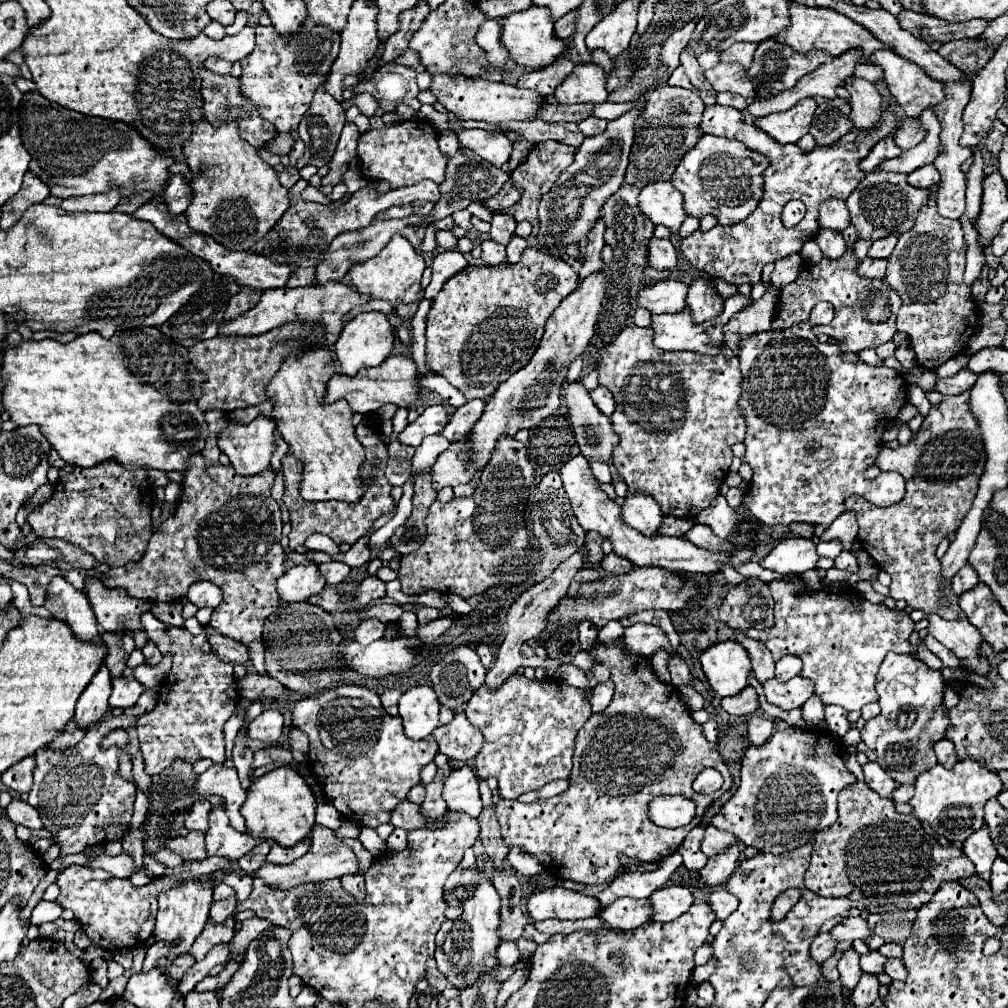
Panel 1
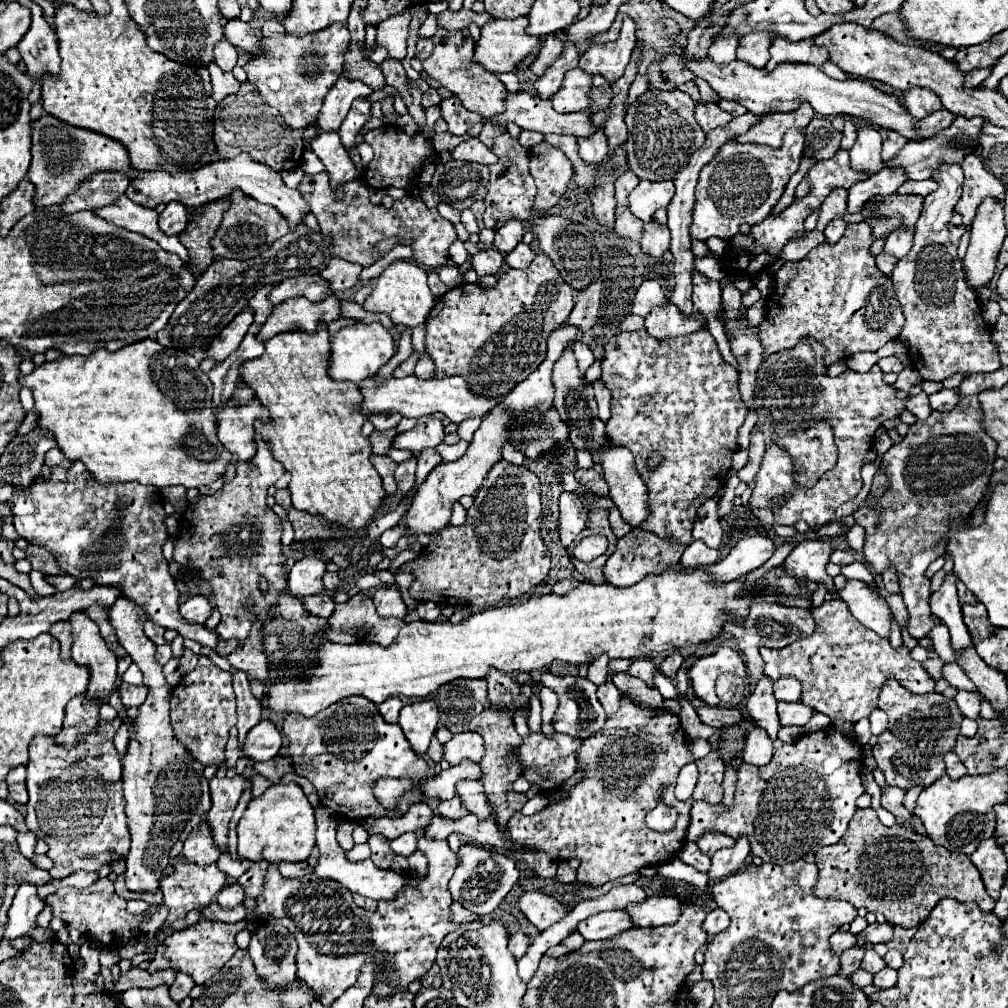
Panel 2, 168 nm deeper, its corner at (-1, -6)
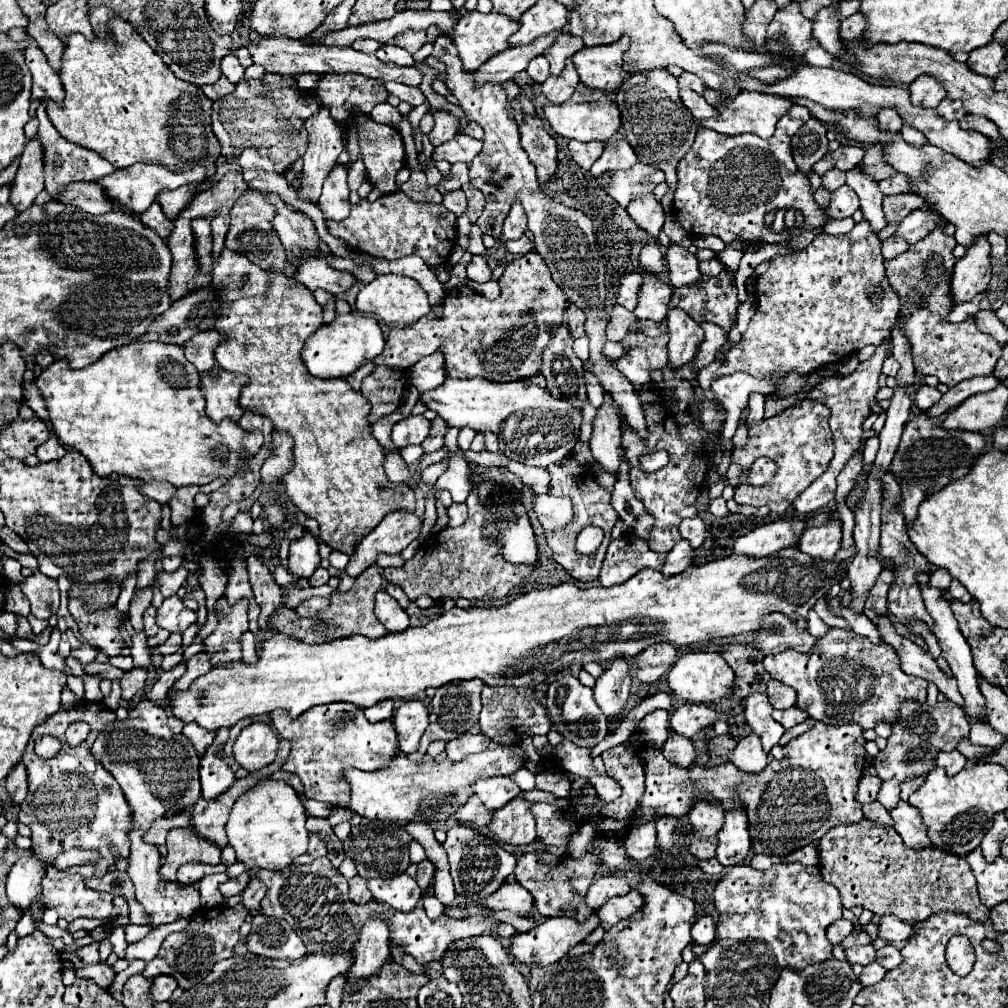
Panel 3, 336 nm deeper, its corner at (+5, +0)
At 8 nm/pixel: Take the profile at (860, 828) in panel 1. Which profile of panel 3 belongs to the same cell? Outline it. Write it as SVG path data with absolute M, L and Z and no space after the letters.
M866 817L858 823L840 823L832 827L820 841L818 841L818 853L820 853L820 873L826 883L832 883L842 897L842 905L846 909L854 909L856 905L862 905L864 909L870 909L876 915L896 915L900 921L906 921L908 925L914 925L922 921L924 917L930 917L940 911L964 911L974 921L986 921L990 915L990 909L982 905L976 881L970 865L960 855L944 853L938 847L922 847L922 849L910 849L904 845L902 837L892 827L878 825Z

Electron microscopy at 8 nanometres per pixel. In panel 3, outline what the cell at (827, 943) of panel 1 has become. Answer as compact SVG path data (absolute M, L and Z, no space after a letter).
M838 919L836 923L832 923L832 925L826 929L826 937L828 937L828 941L830 941L832 945L838 945L838 943L842 943L842 941L852 933L852 929L854 929L854 925L852 925L850 921Z

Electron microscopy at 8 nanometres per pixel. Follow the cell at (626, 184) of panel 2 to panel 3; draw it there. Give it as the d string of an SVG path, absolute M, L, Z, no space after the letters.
M622 139L616 145L604 149L602 157L590 169L591 175L596 178L608 170L630 169L636 163L636 153L630 149L628 141Z

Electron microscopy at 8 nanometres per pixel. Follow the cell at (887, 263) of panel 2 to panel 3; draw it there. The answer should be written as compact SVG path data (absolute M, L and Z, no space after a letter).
M892 235L890 239L882 241L882 257L884 259L894 259L896 255L900 255L906 249L908 249L908 243L904 239L900 239L900 237Z

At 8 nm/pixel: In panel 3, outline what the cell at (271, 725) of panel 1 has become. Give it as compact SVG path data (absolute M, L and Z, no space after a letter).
M250 723L240 731L240 735L234 741L234 757L240 767L248 771L262 769L276 757L278 739L274 731L266 723Z

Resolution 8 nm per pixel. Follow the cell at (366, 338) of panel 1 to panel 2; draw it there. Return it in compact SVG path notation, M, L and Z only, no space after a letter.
M354 323L340 329L330 341L330 377L334 381L354 381L374 377L378 369L390 361L394 355L394 341L390 333L382 327L382 323Z

